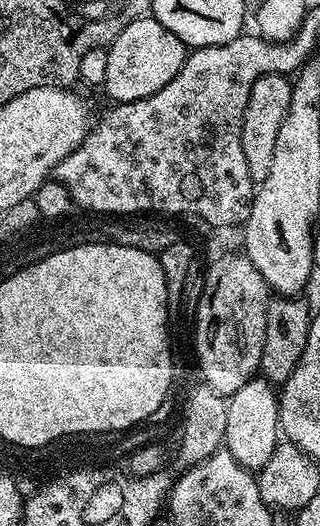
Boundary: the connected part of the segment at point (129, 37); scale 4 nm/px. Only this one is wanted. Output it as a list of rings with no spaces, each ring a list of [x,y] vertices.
[[[134,17],[110,42],[104,90],[114,98],[115,104],[147,99],[152,93],[164,89],[164,85],[168,85],[168,81],[180,73],[187,54],[186,44],[180,41],[180,37],[176,37],[176,33],[172,33],[172,29],[164,29],[158,19]]]

